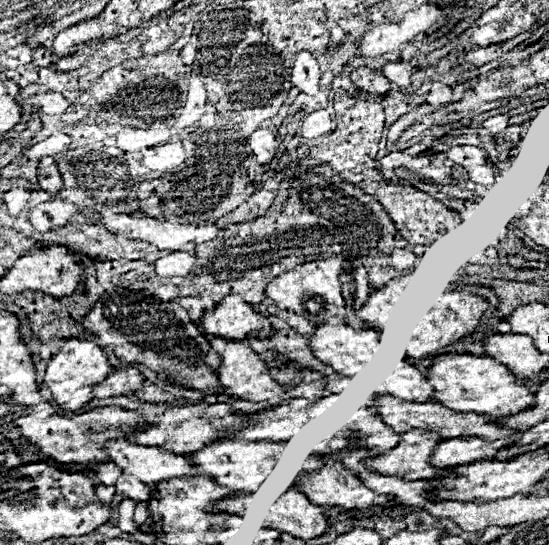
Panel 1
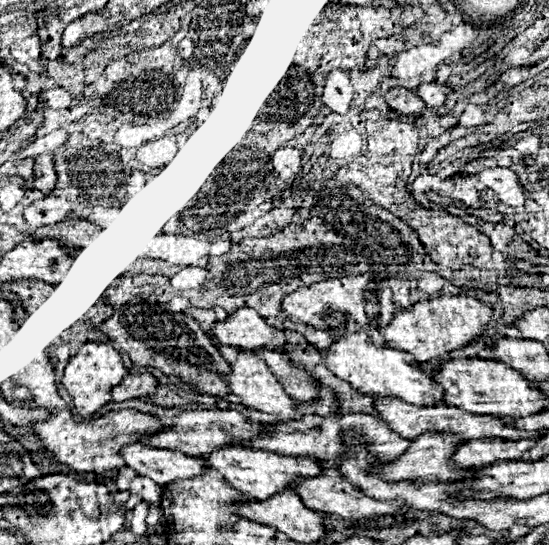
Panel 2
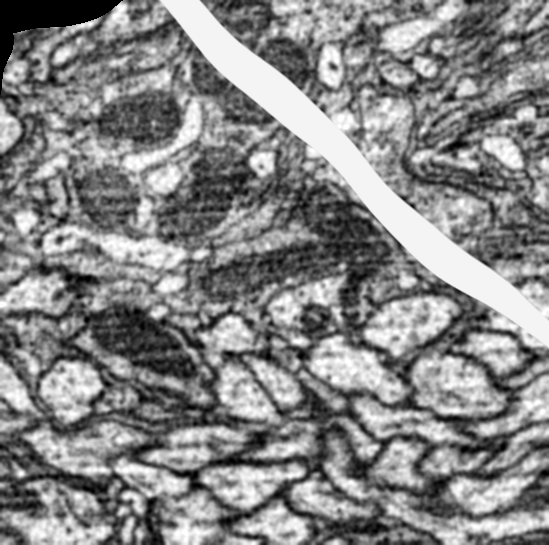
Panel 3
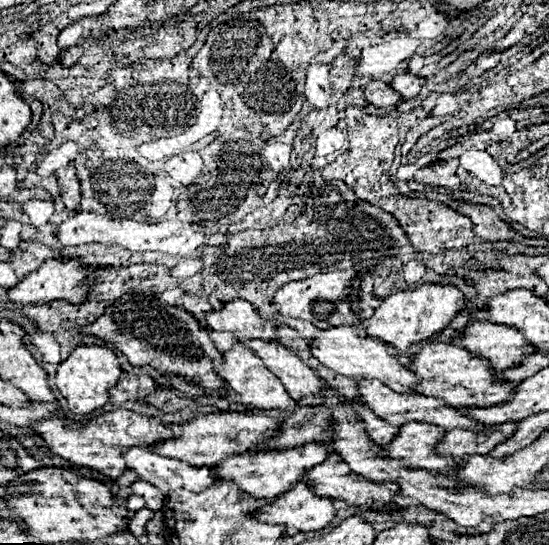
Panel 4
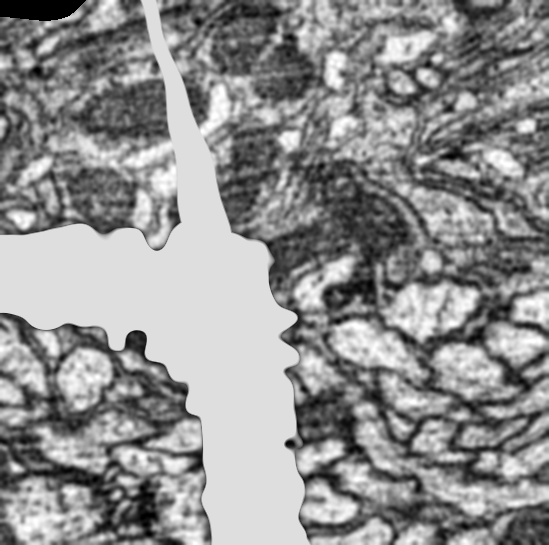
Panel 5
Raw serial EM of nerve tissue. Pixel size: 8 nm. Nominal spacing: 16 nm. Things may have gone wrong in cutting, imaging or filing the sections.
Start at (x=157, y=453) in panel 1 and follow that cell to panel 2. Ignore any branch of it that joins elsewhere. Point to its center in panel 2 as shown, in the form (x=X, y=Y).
(x=165, y=465)

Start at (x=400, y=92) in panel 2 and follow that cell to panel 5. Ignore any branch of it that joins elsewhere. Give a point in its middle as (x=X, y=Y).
(x=400, y=82)

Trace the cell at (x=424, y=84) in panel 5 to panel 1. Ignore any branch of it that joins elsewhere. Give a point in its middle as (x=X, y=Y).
(x=399, y=74)

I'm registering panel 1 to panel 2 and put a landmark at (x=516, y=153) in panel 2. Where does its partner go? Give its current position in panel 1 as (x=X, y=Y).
(x=484, y=132)

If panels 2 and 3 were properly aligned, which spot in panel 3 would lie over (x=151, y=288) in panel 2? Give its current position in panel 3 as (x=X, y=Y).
(x=130, y=295)

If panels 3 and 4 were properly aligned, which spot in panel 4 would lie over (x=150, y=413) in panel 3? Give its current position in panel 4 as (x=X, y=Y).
(x=163, y=401)

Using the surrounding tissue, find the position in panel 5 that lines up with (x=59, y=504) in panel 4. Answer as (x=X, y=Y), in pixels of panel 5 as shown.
(x=42, y=510)

